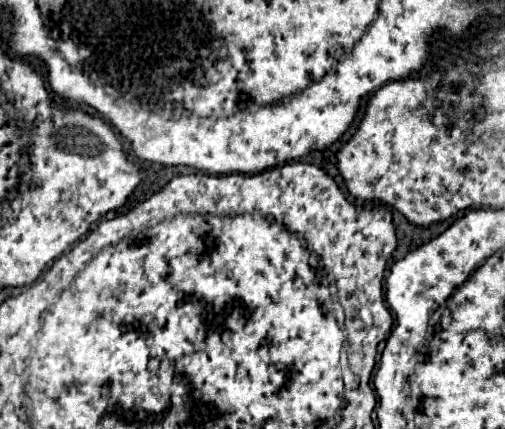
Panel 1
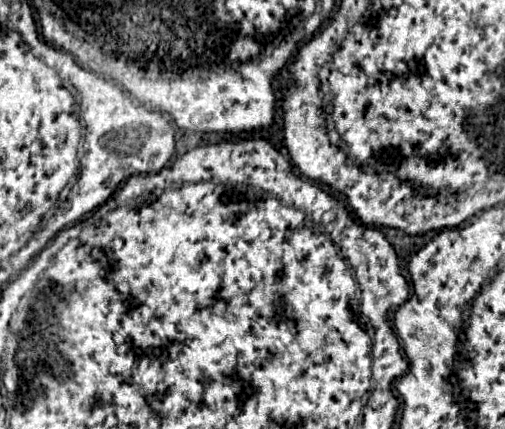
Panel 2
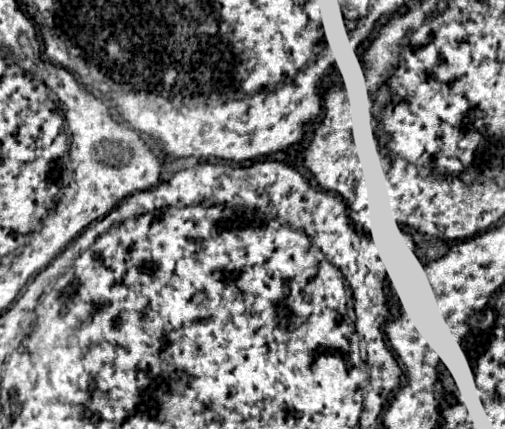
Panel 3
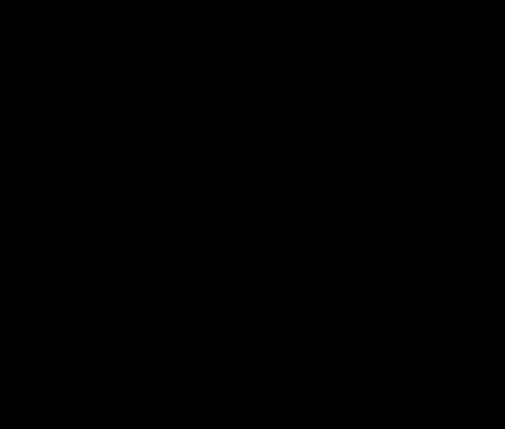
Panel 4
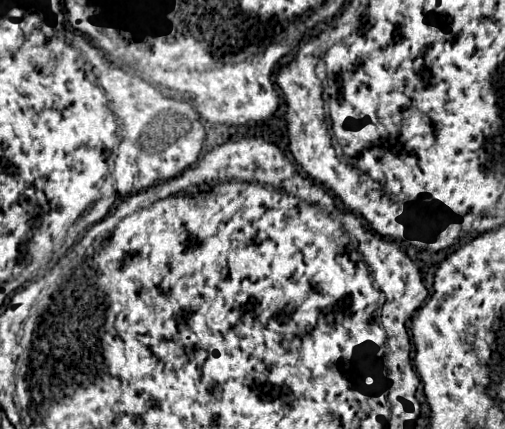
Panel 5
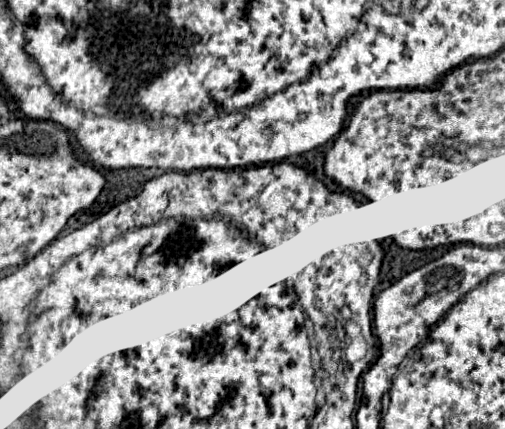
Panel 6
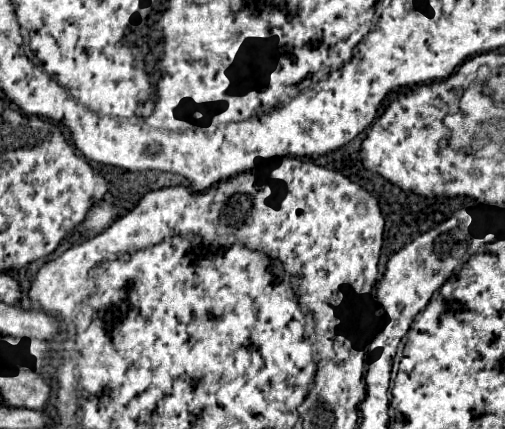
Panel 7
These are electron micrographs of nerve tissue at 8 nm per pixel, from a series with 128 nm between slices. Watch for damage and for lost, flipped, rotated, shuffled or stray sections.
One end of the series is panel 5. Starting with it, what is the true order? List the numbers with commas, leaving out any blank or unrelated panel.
5, 2, 3, 1, 6, 7

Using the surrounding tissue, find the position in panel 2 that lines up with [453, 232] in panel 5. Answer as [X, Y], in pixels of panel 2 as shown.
[432, 226]

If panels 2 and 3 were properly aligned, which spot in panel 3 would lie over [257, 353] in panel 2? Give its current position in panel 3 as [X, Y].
[260, 370]

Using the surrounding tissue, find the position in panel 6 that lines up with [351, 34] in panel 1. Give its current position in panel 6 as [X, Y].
[330, 35]

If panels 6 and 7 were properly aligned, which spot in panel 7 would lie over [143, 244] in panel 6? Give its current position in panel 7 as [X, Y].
[169, 247]

